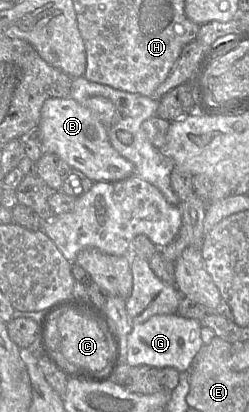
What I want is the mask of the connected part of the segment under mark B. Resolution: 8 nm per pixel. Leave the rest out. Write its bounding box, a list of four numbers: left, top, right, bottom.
[38,97,135,182]

